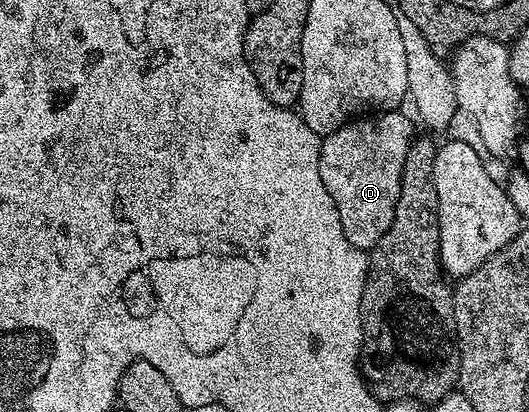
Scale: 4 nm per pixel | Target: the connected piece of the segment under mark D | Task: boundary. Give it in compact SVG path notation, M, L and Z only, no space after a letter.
M385 110L368 118L354 118L321 142L319 178L323 178L323 186L327 186L327 194L331 194L335 210L339 210L347 242L362 250L372 250L395 218L407 150L415 139L414 121L403 113Z

